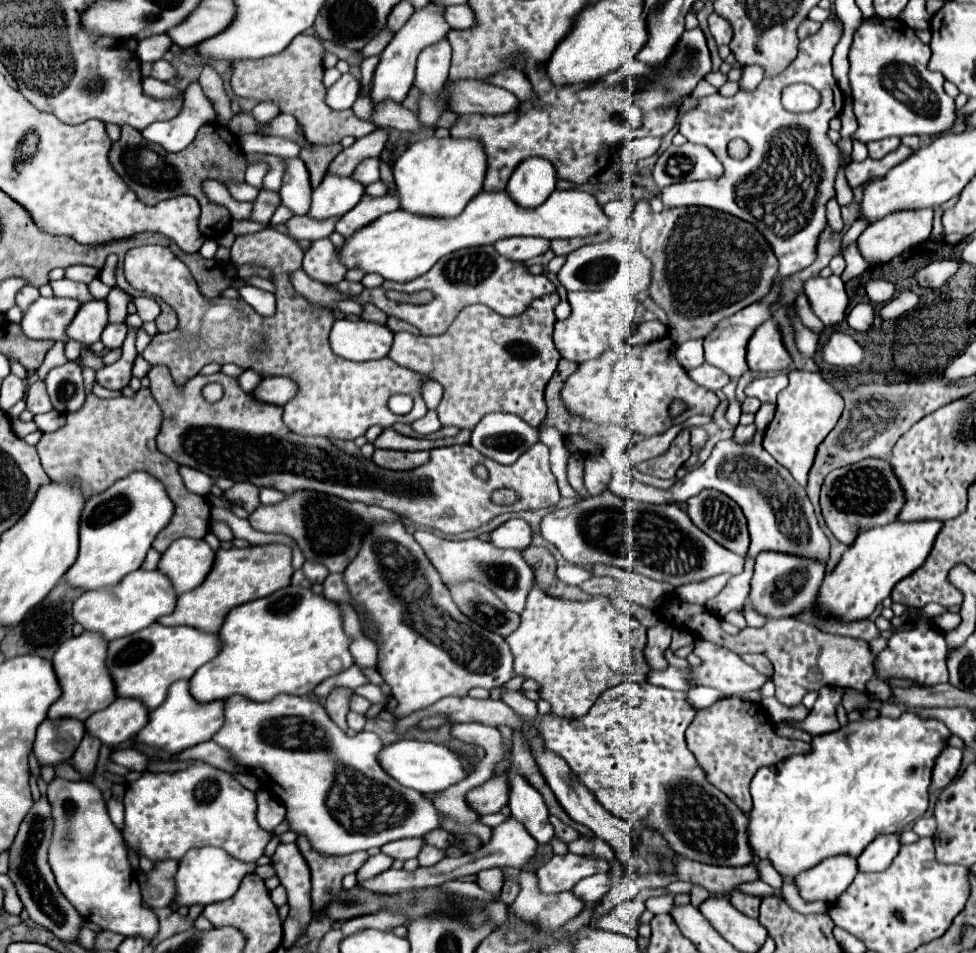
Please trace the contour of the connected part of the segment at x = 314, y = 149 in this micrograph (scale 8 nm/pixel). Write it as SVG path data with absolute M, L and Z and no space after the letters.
M341 144L335 146L311 146L311 148L303 148L299 158L305 162L307 170L309 170L309 180L311 180L311 188L317 188L319 182L323 180L329 164L333 162L333 158L343 150Z

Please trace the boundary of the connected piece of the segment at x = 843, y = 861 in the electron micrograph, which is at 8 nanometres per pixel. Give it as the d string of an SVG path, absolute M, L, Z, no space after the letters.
M839 854L823 860L807 872L801 872L795 878L795 884L801 890L801 896L809 902L833 902L853 882L857 872L857 858Z

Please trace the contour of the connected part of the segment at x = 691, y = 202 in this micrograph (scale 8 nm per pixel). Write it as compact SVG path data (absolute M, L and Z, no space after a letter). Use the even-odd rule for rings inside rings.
M823 22L821 30L813 36L807 36L799 44L799 56L791 62L787 70L783 70L777 76L765 78L753 92L751 90L739 90L735 96L705 96L697 100L697 106L687 112L679 122L679 132L689 140L707 146L717 160L723 164L723 174L717 180L703 180L703 182L679 182L673 186L663 188L661 200L665 208L675 206L707 206L721 212L731 212L737 218L743 218L759 228L763 236L769 240L777 260L779 260L779 276L791 276L807 266L811 266L817 258L817 244L819 236L827 226L825 218L825 204L835 196L835 176L843 164L851 162L851 156L843 156L839 146L833 144L827 136L829 132L829 120L839 116L843 110L843 92L837 86L833 74L831 74L831 56L841 40L841 26L837 22ZM789 84L809 84L819 90L821 104L811 112L789 112L781 104L781 86ZM733 138L743 138L749 144L749 156L743 160L731 158L727 152L727 144Z

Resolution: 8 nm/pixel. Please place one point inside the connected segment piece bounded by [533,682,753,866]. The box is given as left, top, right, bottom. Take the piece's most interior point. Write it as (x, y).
(629, 750)

